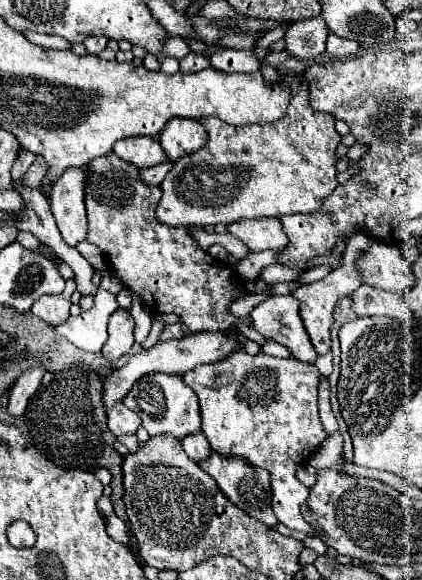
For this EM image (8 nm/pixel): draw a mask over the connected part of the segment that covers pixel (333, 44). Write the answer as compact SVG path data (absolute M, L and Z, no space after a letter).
M335 34L327 36L327 54L335 56L335 58L345 58L345 56L353 56L357 52L359 44L355 40L345 40L339 38Z

